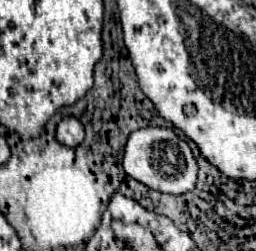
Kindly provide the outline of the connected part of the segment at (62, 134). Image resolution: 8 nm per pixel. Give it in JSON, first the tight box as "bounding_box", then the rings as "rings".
{"bounding_box":[56,117,84,147],"rings":[[[64,117],[56,127],[56,141],[66,147],[76,147],[84,139],[84,127],[76,117]]]}

